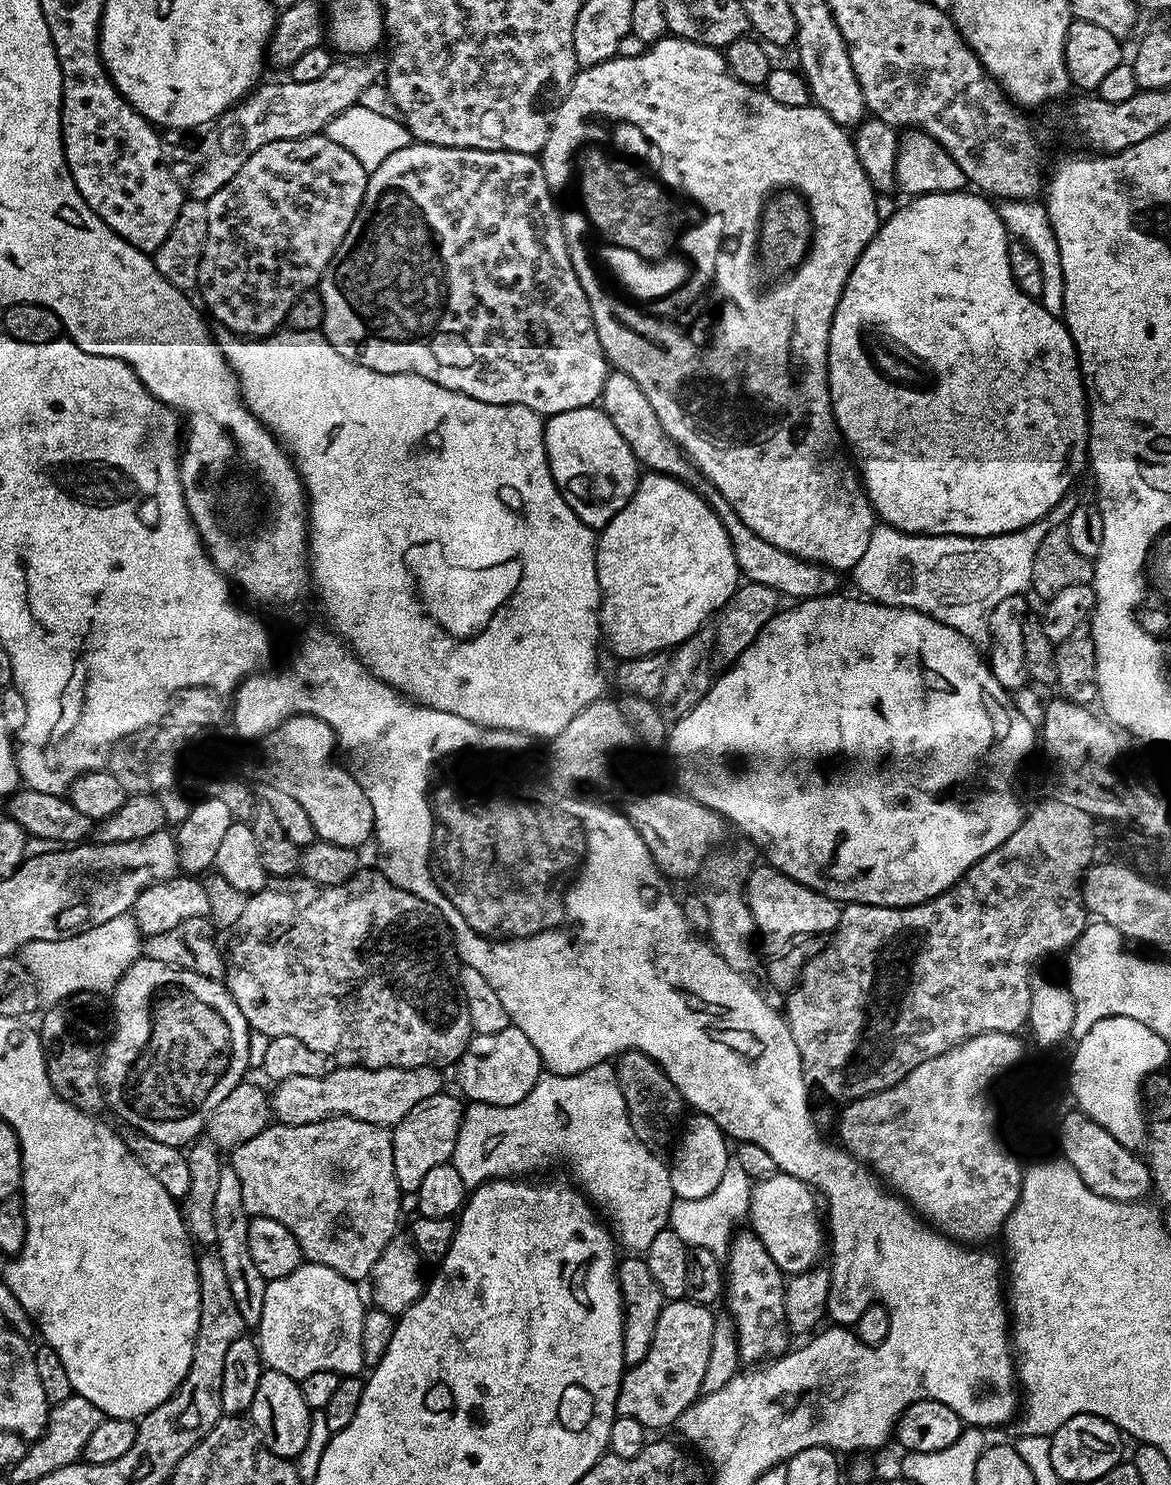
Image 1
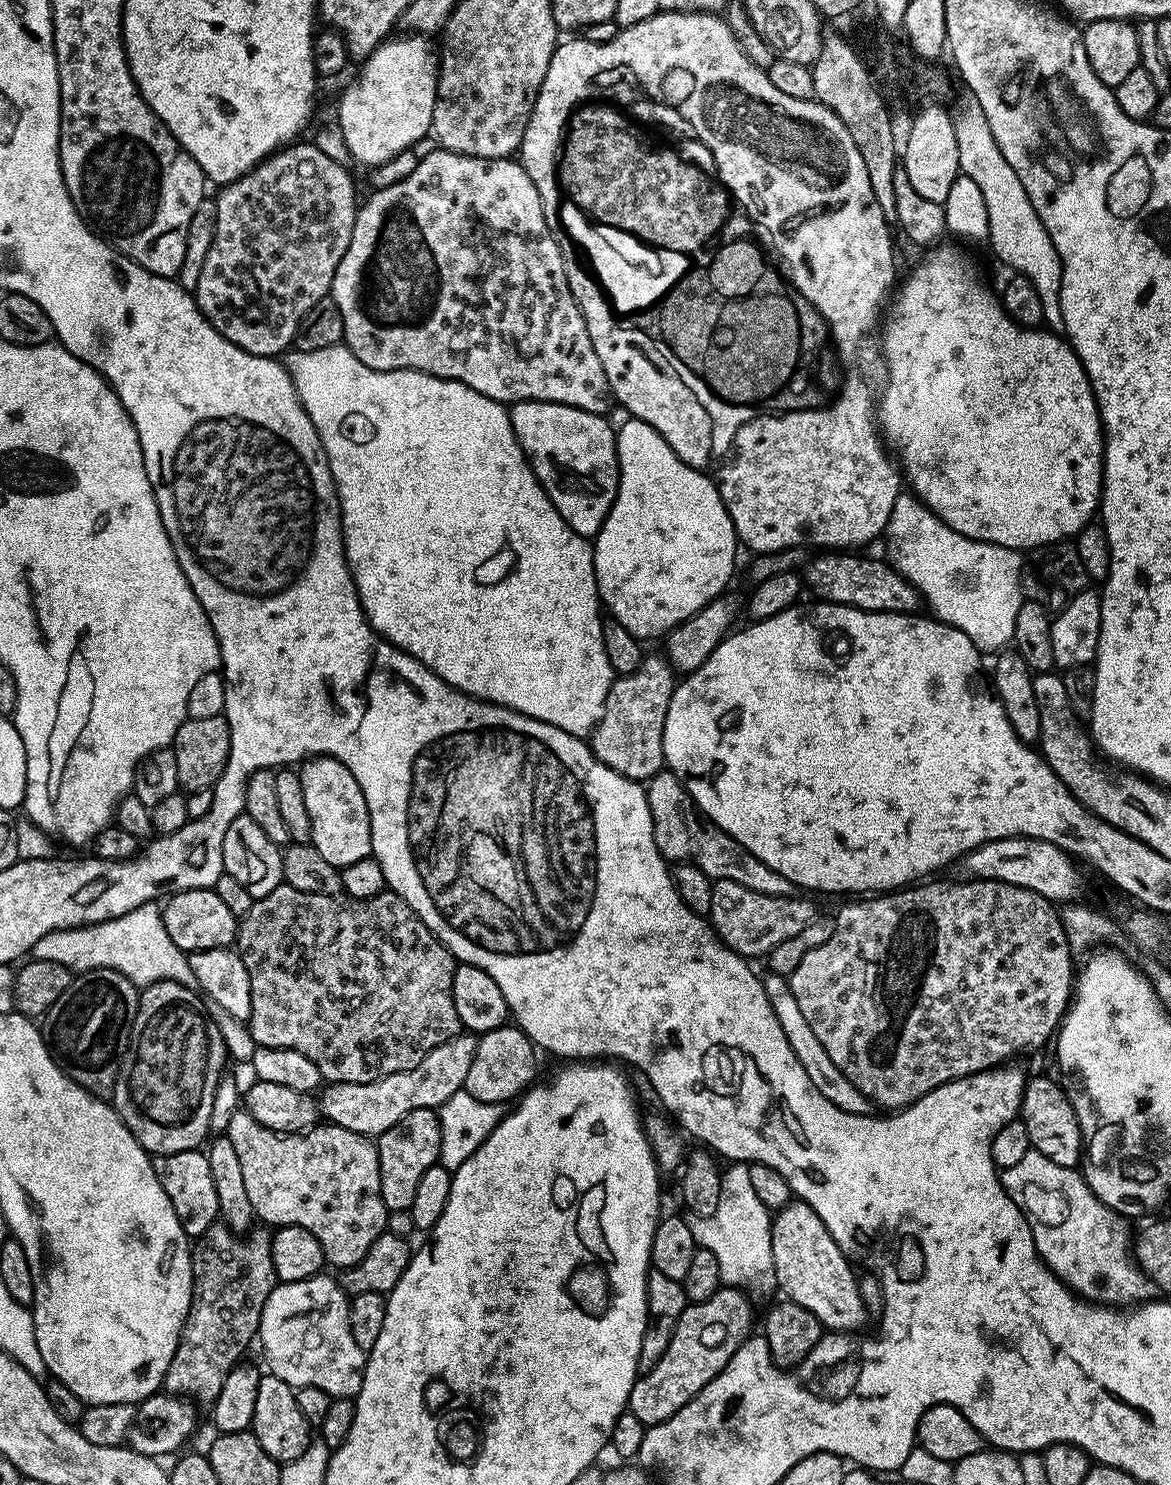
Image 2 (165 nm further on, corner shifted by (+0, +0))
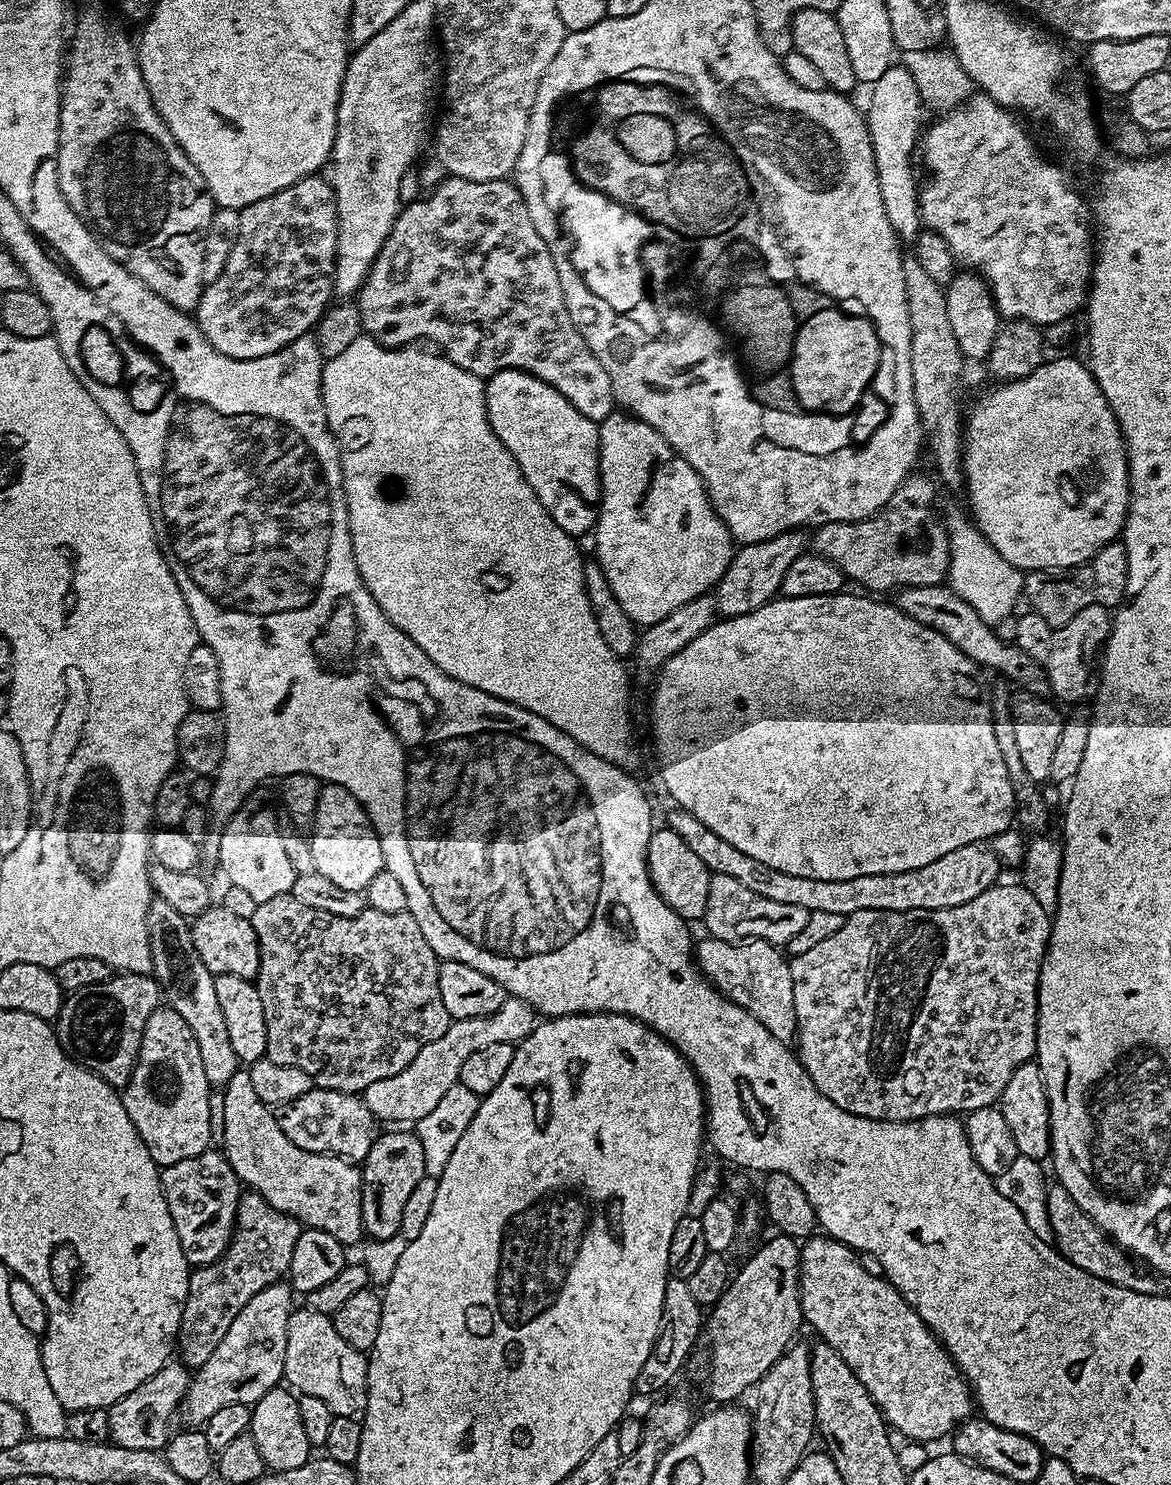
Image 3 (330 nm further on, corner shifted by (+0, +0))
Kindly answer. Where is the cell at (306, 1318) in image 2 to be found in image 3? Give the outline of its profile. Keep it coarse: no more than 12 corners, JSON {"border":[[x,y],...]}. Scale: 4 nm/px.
{"border":[[301,1306],[284,1380],[333,1416],[366,1410],[368,1361],[332,1317]]}

